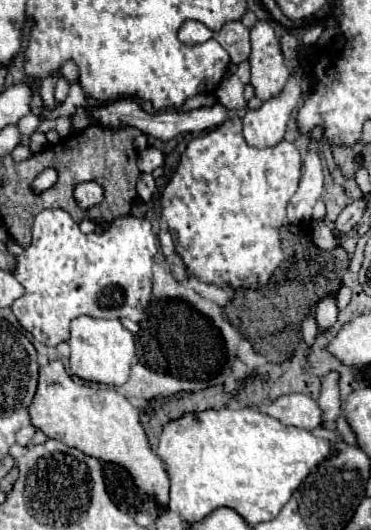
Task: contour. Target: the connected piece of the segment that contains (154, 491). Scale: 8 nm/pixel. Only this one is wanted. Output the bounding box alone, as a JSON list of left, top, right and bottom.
[30,361,170,509]

